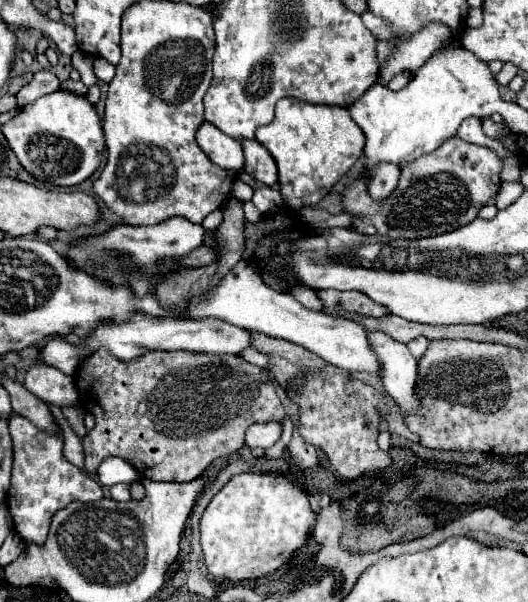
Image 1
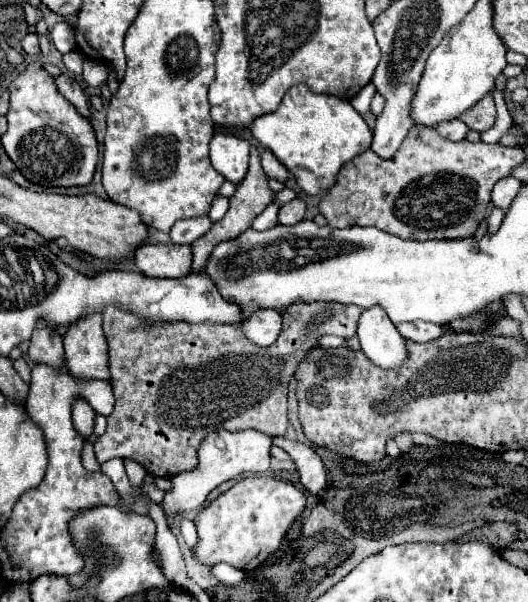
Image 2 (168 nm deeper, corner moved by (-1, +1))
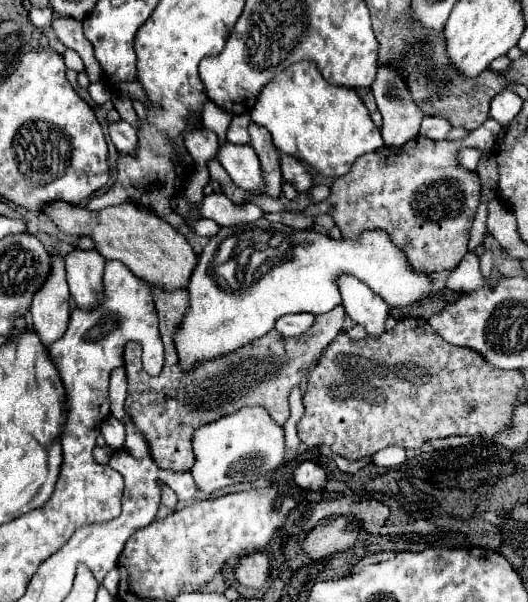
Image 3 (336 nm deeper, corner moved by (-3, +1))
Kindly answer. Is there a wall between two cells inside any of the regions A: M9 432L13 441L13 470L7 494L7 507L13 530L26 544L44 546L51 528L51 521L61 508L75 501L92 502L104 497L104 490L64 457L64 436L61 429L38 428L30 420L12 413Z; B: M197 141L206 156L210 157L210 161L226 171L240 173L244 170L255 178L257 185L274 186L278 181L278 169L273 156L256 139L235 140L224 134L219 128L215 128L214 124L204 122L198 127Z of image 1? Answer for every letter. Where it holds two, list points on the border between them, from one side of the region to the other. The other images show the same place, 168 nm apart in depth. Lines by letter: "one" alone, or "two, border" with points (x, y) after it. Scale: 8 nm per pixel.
A: one
B: two, border (241, 141), (244, 157), (243, 169)

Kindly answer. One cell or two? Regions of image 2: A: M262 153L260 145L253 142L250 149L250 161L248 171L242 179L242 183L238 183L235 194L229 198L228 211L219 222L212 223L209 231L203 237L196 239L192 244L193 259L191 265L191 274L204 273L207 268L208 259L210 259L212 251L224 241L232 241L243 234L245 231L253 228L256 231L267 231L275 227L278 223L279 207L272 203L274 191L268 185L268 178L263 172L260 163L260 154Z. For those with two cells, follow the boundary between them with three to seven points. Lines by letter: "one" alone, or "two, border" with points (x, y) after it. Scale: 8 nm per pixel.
A: two, border (271, 201), (252, 220), (252, 227)

